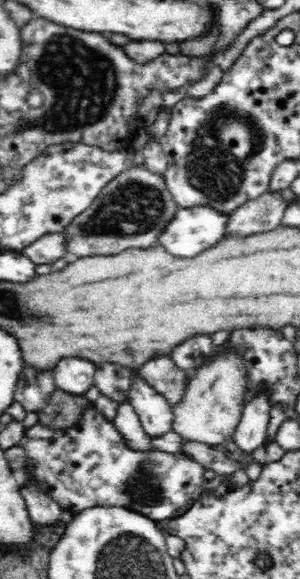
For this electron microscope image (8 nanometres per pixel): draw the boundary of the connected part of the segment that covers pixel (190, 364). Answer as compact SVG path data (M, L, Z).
M195 334L193 338L175 347L170 358L179 368L189 370L189 372L205 364L217 348L213 346L211 334Z

